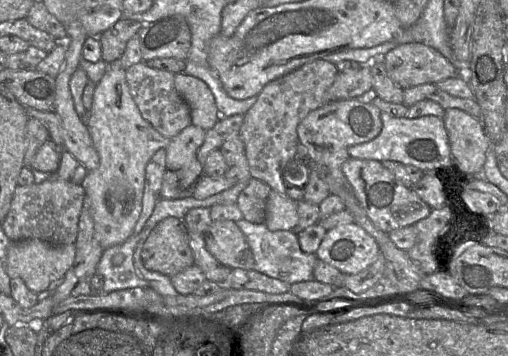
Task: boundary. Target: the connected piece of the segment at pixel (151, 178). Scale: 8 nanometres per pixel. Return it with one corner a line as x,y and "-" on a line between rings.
159,149
154,153
146,166
142,210
134,227
134,234
142,231
145,223
152,215
155,205
160,199
160,190
166,170
166,152
165,149

